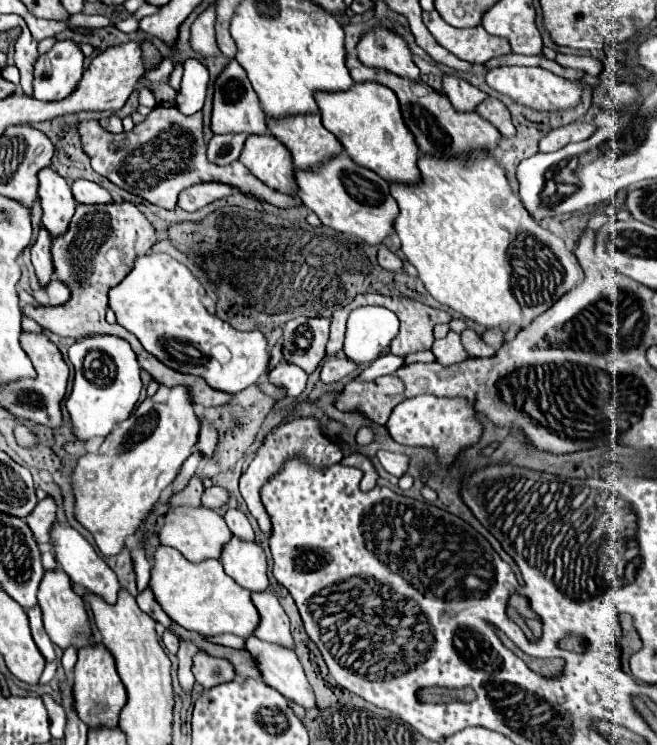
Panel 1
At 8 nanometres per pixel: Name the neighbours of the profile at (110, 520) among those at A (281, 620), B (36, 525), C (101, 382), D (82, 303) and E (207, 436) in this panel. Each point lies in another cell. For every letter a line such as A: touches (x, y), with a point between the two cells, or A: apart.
A: apart
B: apart
C: touches (119, 423)
D: touches (182, 384)
E: touches (200, 431)

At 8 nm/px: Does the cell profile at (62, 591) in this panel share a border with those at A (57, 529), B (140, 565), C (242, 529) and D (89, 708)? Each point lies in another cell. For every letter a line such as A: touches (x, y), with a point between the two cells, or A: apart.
A: touches (66, 573)
B: apart
C: apart
D: touches (88, 646)

